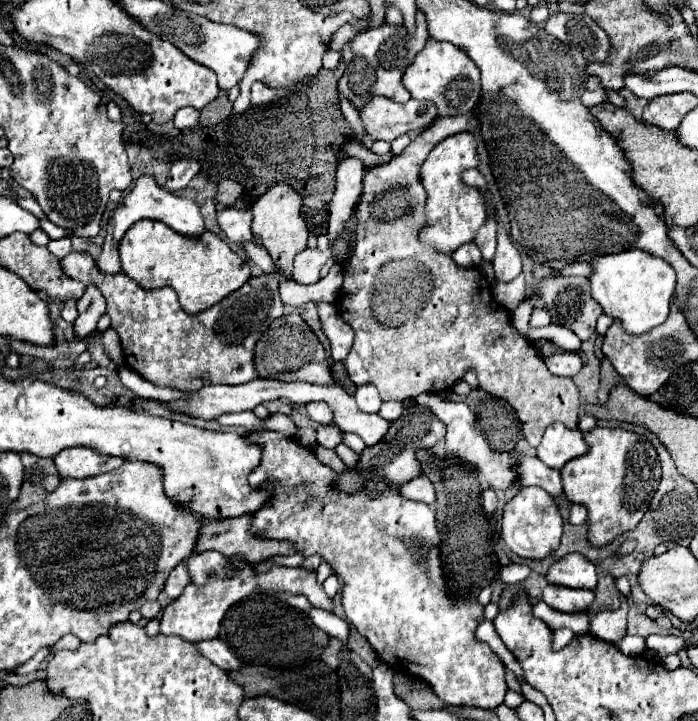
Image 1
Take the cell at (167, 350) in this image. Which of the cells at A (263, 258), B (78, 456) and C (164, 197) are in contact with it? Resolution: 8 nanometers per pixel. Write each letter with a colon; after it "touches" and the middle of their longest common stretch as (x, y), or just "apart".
A: touches (271, 274)
B: apart
C: touches (104, 271)

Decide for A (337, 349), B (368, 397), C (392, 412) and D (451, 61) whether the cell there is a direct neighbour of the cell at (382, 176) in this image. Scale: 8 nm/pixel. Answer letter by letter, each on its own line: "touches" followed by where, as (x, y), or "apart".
A: touches (349, 325)
B: touches (375, 387)
C: touches (392, 400)
D: touches (457, 115)

